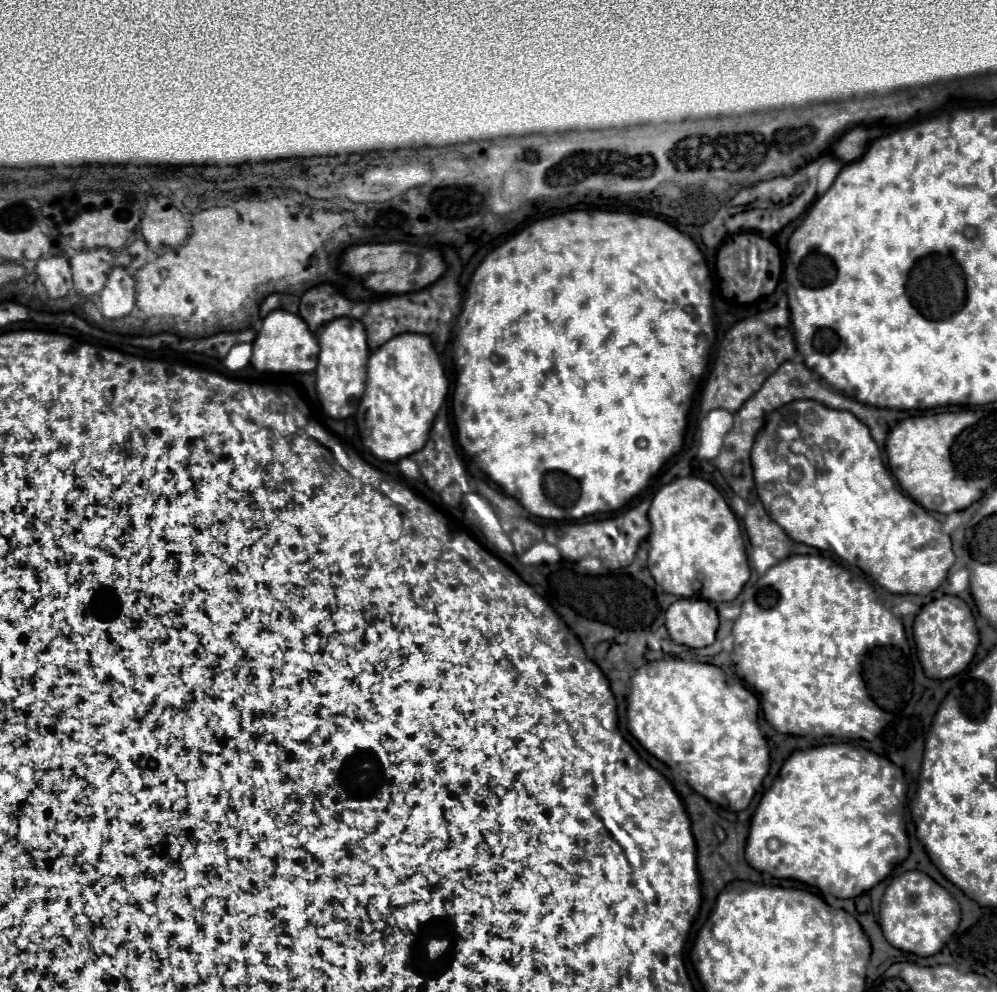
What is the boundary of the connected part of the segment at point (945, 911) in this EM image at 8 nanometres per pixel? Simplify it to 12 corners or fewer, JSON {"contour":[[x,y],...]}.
{"contour":[[925,872],[883,894],[891,946],[933,956],[953,936],[957,900]]}

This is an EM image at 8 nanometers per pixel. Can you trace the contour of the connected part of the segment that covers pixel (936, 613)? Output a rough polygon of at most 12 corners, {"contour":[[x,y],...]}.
{"contour":[[941,596],[915,616],[925,674],[945,680],[973,660],[971,608]]}

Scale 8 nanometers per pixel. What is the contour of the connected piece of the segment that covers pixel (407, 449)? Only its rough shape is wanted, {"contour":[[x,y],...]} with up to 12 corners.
{"contour":[[423,334],[371,354],[357,410],[363,446],[421,450],[447,396]]}

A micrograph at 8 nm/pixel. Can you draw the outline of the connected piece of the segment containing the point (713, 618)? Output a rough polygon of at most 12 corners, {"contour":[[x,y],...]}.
{"contour":[[677,600],[665,626],[677,644],[715,642],[719,618],[707,600]]}

